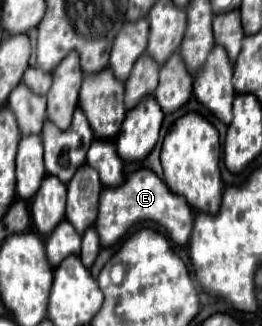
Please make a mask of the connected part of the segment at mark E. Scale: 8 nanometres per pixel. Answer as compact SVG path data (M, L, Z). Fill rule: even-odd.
M140 168L140 170L132 172L122 186L104 188L104 192L100 194L100 210L98 210L94 228L100 236L102 248L114 246L128 232L128 228L132 224L142 222L142 220L152 220L152 222L160 224L162 228L166 228L166 232L170 234L170 240L176 246L186 246L190 240L192 224L194 224L194 212L188 206L188 202L182 196L172 194L168 190L168 186L152 170Z

